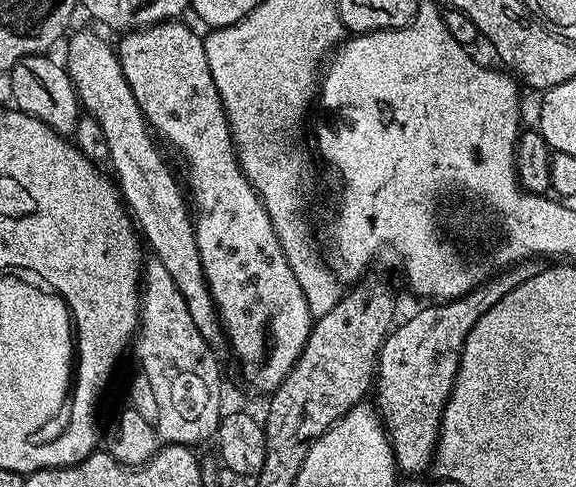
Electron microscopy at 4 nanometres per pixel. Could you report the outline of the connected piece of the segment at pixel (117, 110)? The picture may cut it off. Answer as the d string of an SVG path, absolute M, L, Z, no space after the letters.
M77 33L71 37L68 38L69 54L63 57L63 64L69 71L73 86L77 88L77 100L84 112L94 117L99 127L103 127L103 139L109 152L108 164L113 165L112 172L127 208L135 218L144 242L146 239L153 248L152 256L163 263L171 279L175 279L175 287L179 287L187 303L187 311L191 311L191 320L195 322L195 327L199 327L199 335L210 343L217 343L217 340L222 340L223 326L217 304L203 275L190 202L157 150L158 142L123 75L116 48L108 45L97 33Z

